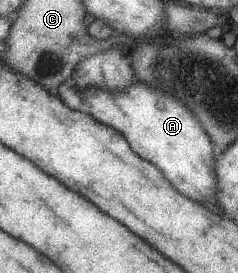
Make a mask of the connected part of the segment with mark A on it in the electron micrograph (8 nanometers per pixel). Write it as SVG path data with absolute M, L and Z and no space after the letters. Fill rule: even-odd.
M138 81L125 90L114 92L90 88L79 94L79 97L90 105L92 119L121 133L130 149L138 157L158 167L178 192L202 205L206 201L214 203L217 175L213 143L194 114L180 100L172 94L150 90L146 84Z

